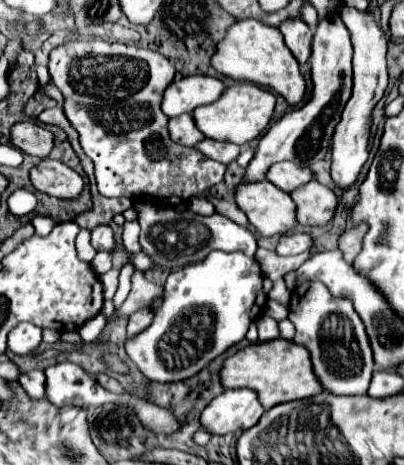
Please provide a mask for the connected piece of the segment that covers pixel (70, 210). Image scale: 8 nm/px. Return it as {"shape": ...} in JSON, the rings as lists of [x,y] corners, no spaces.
{"shape":[[[39,193],[39,207],[31,215],[51,215],[59,223],[71,221],[77,213],[91,207],[91,199],[57,199]]]}

